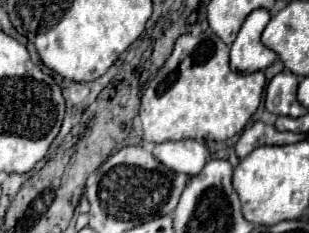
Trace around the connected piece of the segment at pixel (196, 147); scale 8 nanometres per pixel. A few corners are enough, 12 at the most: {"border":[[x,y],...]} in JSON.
{"border":[[203,140],[157,144],[153,156],[173,172],[197,176],[211,152]]}

